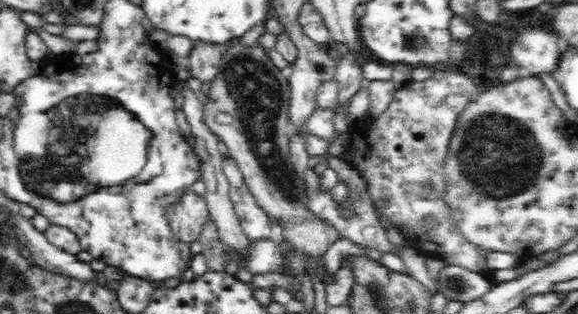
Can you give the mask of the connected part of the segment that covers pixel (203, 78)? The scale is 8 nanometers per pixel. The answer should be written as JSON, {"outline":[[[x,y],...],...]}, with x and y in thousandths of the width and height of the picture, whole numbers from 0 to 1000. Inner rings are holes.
{"outline":[[[330,124],[325,185],[329,194],[327,232],[348,261],[362,261],[365,245],[379,226],[381,182],[388,140],[353,124]]]}

